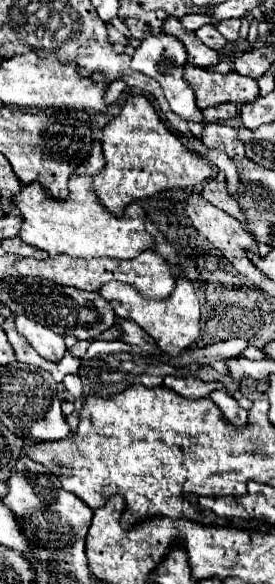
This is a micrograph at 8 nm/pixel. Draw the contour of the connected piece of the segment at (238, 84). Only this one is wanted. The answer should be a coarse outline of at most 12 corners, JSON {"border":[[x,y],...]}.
{"border":[[188,64],[200,110],[258,98],[256,80]]}

